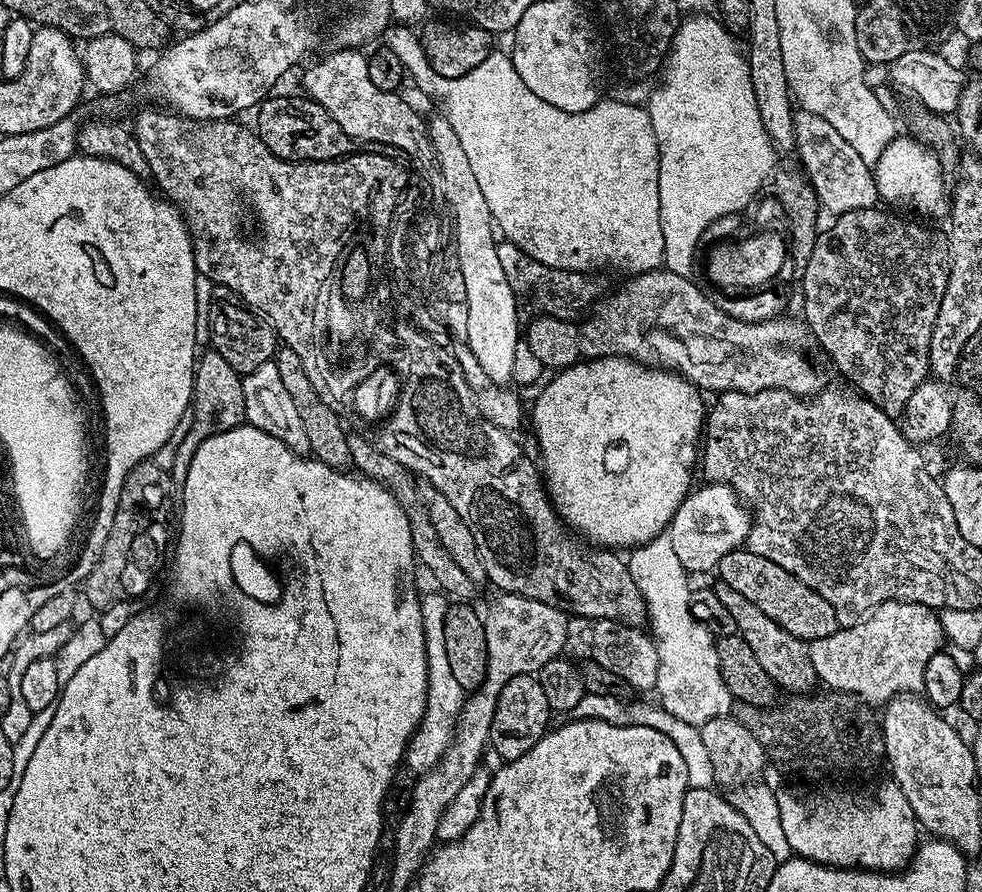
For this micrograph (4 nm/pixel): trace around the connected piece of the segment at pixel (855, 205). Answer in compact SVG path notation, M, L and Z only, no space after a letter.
M796 110L792 113L792 121L796 135L794 152L804 162L803 171L817 194L821 209L825 213L839 214L873 207L878 200L876 178L873 169L859 156L858 150L854 150L854 146L850 146L850 142L846 142L846 138L842 138L842 134L838 134L830 122L826 122L826 118L818 118L818 114Z

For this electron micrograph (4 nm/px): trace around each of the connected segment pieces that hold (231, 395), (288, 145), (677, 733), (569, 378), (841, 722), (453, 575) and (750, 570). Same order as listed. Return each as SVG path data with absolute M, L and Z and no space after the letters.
M215 350L205 352L208 353L205 356L203 353L196 362L196 377L192 387L190 405L193 421L186 438L178 447L174 466L170 471L170 484L176 490L183 489L186 474L190 470L190 462L194 458L198 446L202 446L202 442L206 438L210 438L214 434L222 434L226 430L237 428L239 424L245 423L246 405L242 396L241 373L236 372L234 366L230 366L230 362L226 362L226 358L222 358L222 354L218 354Z
M269 95L255 109L255 131L260 140L283 160L339 160L342 154L353 151L354 141L321 104L300 96Z
M603 692L600 695L585 693L582 700L574 706L571 717L576 720L600 720L610 722L612 725L644 725L666 734L674 746L682 754L686 762L688 784L691 788L712 788L716 779L713 774L713 764L710 762L706 748L701 742L699 727L695 724L684 722L661 708L657 703L650 702L624 702L615 693Z
M597 356L584 358L568 368L559 369L556 376L536 396L536 405L530 408L530 424L536 431L536 440L540 443L539 463L542 465L543 475L546 477L548 495L552 497L564 523L587 540L593 546L605 550L631 550L641 544L649 544L658 535L661 535L671 525L678 506L688 497L692 484L692 467L698 464L698 449L702 444L702 429L706 424L705 397L701 389L691 384L678 372L659 366L639 364L627 356Z
M816 690L811 694L796 694L788 698L785 704L784 702L785 700L773 707L762 709L745 704L740 708L741 712L738 712L738 719L748 727L750 734L754 734L754 738L758 738L758 742L765 750L767 759L771 763L773 760L782 771L789 772L792 776L832 776L835 772L840 772L840 788L812 788L809 792L791 792L790 789L784 788L775 793L779 817L782 818L783 833L786 834L786 841L789 843L791 851L799 859L812 860L815 864L830 864L833 868L862 868L873 872L899 872L907 869L908 865L912 863L912 857L916 854L918 841L922 836L921 829L916 823L914 810L910 806L910 798L906 798L906 794L902 794L902 790L897 786L896 781L891 778L885 779L885 784L876 784L873 788L855 788L860 780L870 777L880 764L882 766L885 759L883 729L877 715L875 718L873 714L875 711L860 698L835 690Z
M349 435L348 445L350 446L350 458L352 459L351 467L359 475L369 476L376 480L402 506L406 518L410 522L410 534L412 535L412 545L416 551L419 563L424 564L424 568L430 575L436 579L435 587L443 592L445 596L456 602L468 602L473 598L472 595L478 592L478 586L462 574L462 570L454 563L454 558L446 554L446 546L438 538L438 530L434 530L434 522L430 522L428 507L424 505L424 499L420 493L421 485L418 483L416 473L411 472L402 462L394 462L394 458L389 458L387 454L382 454L379 443L367 440L364 436Z
M741 546L736 551L726 554L726 558L719 562L719 572L719 579L723 583L734 586L738 594L743 594L748 601L754 602L754 606L758 606L758 610L762 610L766 618L774 618L774 622L778 622L782 630L794 634L794 638L805 642L821 640L830 638L830 634L834 634L840 628L834 606L830 606L830 602L826 602L822 594L810 590L806 582L782 570L778 562L749 552L747 547Z

